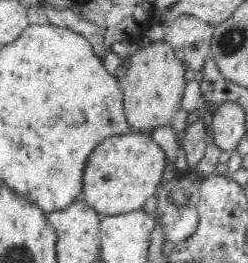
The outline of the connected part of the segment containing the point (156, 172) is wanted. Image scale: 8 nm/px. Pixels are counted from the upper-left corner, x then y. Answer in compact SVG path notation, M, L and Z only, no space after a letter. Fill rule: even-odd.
M130 132L106 138L90 154L84 168L81 199L101 217L116 216L142 209L157 194L168 158L162 147L142 132Z

